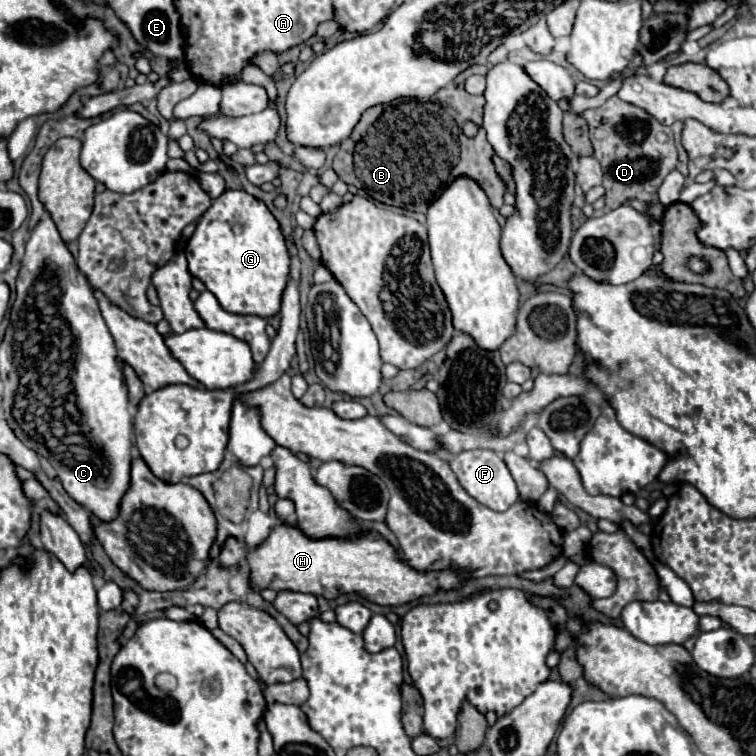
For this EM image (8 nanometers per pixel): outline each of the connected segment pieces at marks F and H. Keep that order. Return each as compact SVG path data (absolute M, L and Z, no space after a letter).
M470 450L470 452L462 452L458 456L454 456L450 460L452 472L456 474L456 478L460 480L460 484L464 486L464 490L476 498L480 504L484 504L490 510L496 512L504 512L508 510L512 504L516 504L520 500L516 484L502 460L502 456L498 456L492 450Z
M276 524L268 540L252 550L244 542L228 540L220 554L220 560L222 566L234 570L238 570L248 560L250 580L258 590L262 588L272 588L276 592L296 590L296 592L310 592L316 596L320 594L324 598L336 598L338 594L356 592L382 606L404 604L428 596L436 590L460 588L460 584L464 582L454 574L454 570L432 572L432 574L420 574L412 570L410 566L398 562L396 548L390 546L376 532L362 532L352 540L342 540L342 538L308 540L292 524Z

